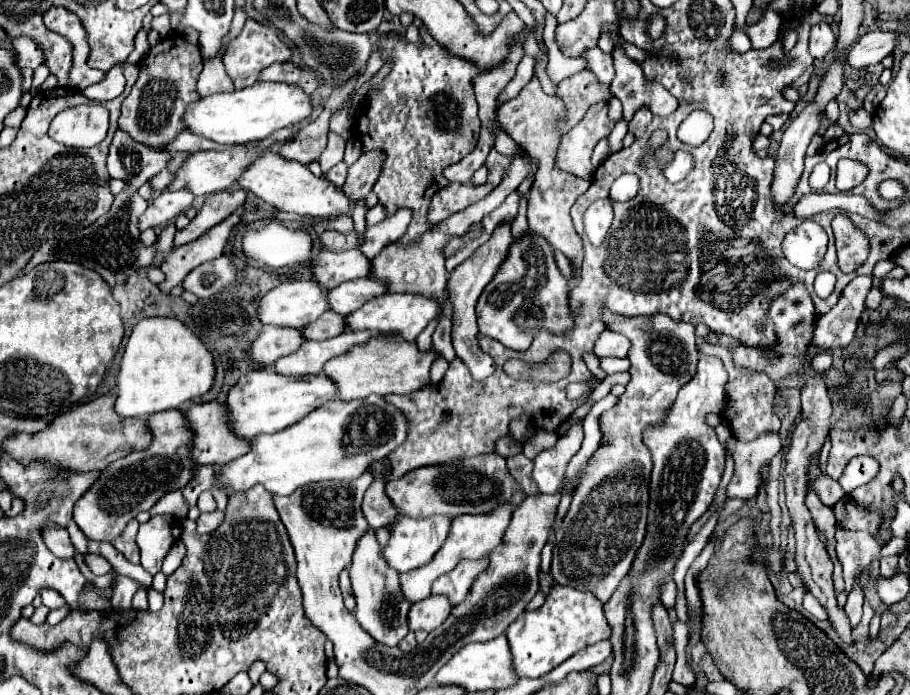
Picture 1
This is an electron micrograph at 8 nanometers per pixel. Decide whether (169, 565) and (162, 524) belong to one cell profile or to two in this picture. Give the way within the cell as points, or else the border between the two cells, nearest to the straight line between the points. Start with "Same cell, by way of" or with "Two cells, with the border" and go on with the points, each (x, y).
Two cells, with the border (162, 571), (162, 564), (165, 560), (165, 557), (167, 556), (167, 553), (172, 549), (172, 546), (175, 544), (175, 542), (180, 538)

